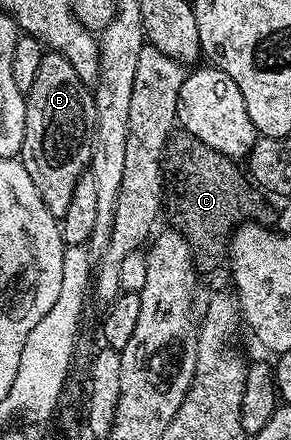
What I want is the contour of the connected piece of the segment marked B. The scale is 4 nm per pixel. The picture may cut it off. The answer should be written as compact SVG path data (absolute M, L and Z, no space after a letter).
M47 51L40 70L36 70L36 82L32 82L32 90L25 97L26 125L20 159L32 178L32 186L36 186L41 201L48 206L48 214L60 218L68 211L72 190L76 190L79 177L89 169L96 147L98 115L94 94L80 82L80 74L72 70L72 62L66 56Z

